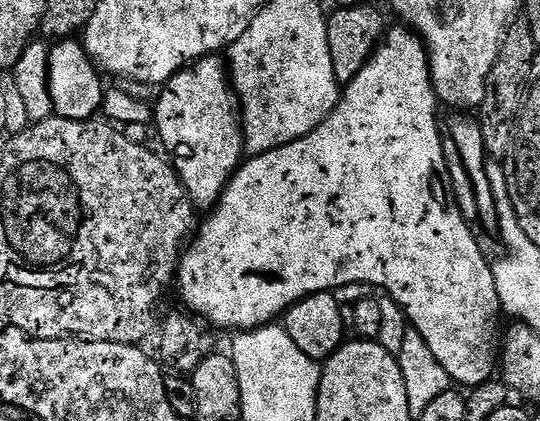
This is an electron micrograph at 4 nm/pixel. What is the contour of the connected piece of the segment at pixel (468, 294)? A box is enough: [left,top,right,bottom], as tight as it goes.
[177,26,501,389]

